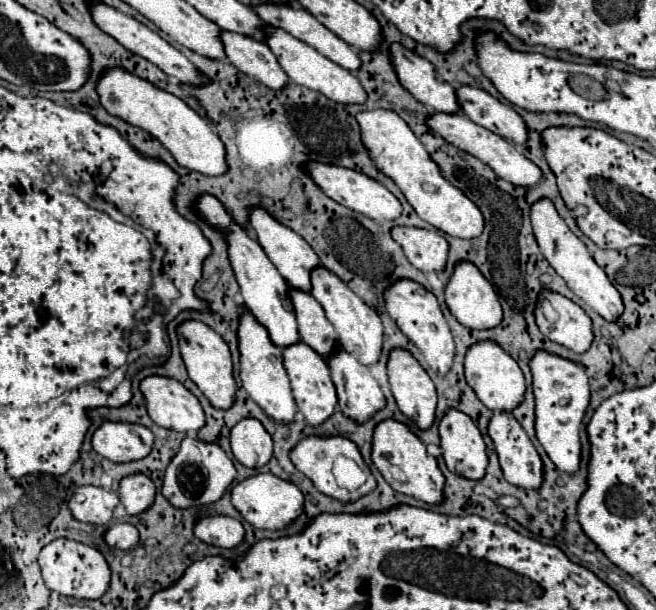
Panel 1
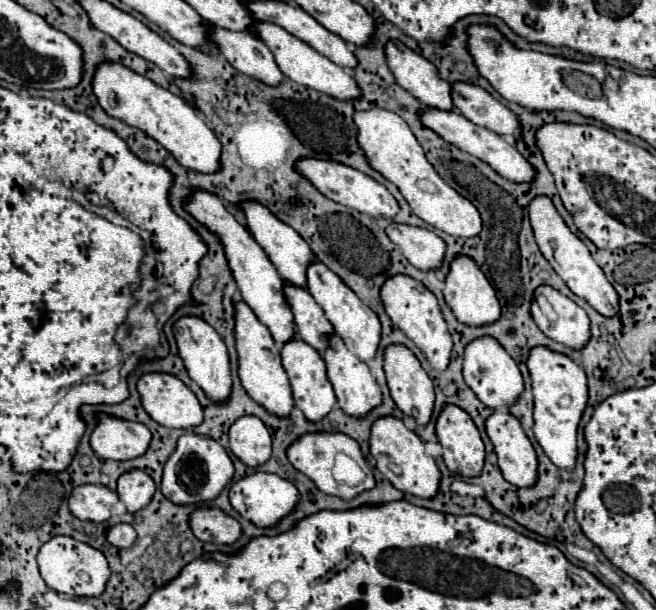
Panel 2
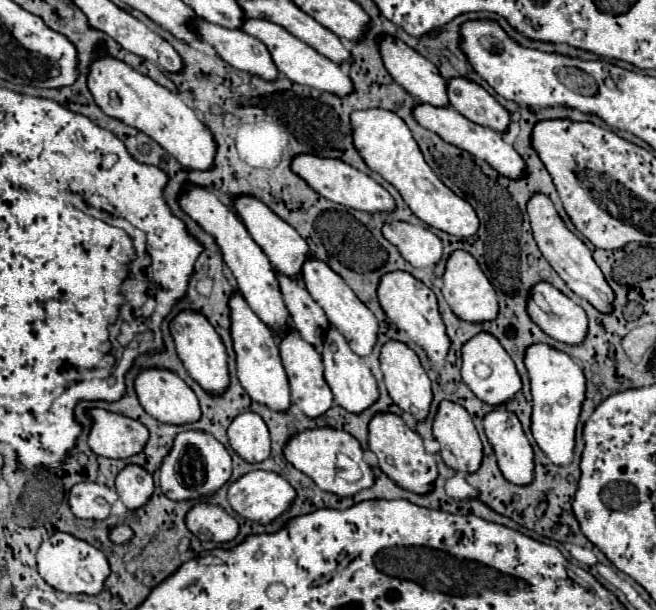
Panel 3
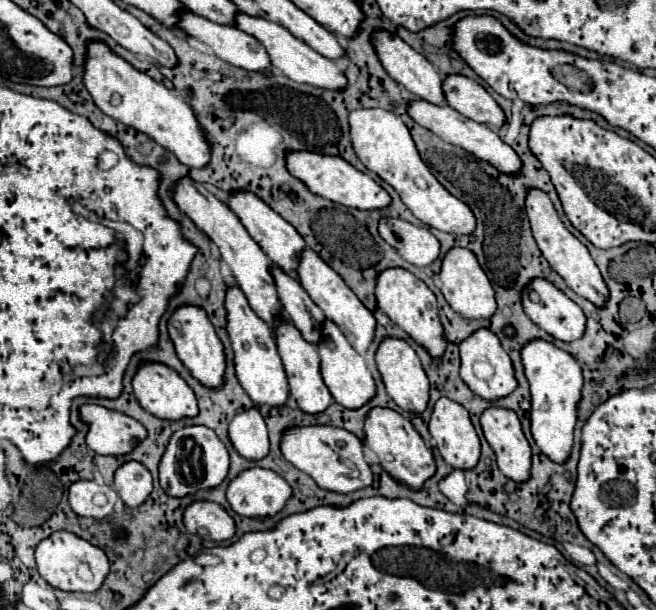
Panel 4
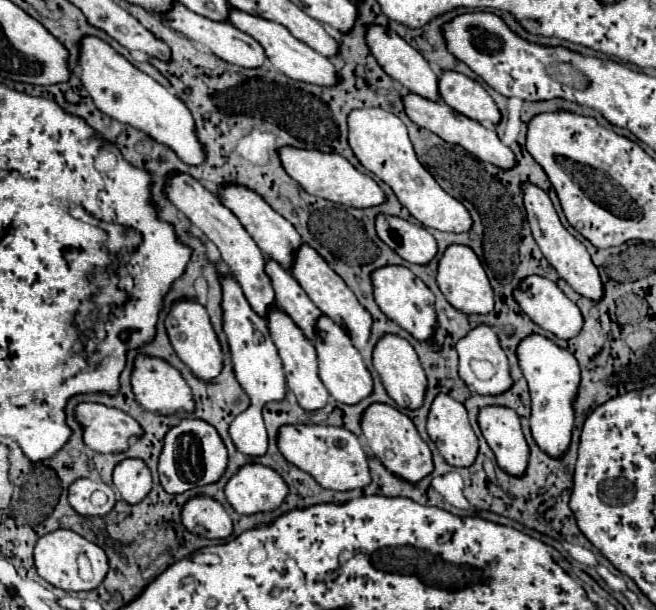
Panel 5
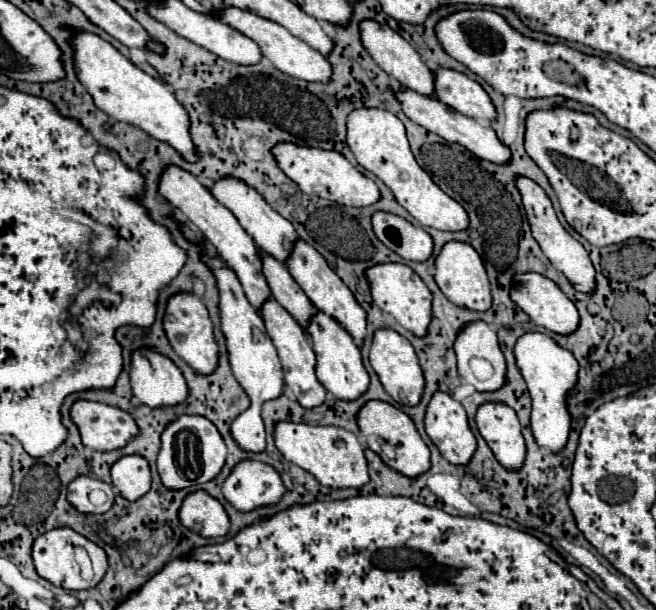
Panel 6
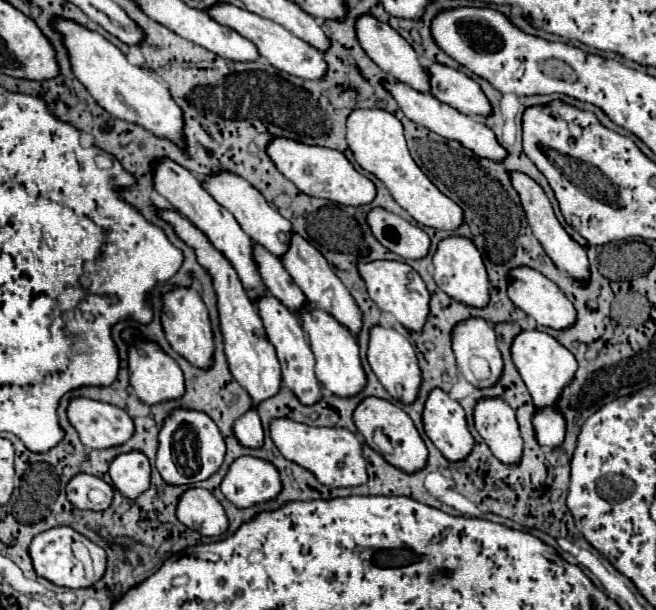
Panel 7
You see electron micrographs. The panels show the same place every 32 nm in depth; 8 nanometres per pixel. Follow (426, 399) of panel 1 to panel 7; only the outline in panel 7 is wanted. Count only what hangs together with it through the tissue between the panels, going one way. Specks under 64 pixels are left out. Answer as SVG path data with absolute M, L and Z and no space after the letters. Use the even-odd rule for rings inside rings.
M374 326L370 332L370 348L368 348L368 362L382 382L382 386L388 390L388 394L402 402L402 404L414 404L418 398L418 390L422 384L422 374L418 368L418 360L414 354L414 346L398 334L394 328L384 328L384 326Z

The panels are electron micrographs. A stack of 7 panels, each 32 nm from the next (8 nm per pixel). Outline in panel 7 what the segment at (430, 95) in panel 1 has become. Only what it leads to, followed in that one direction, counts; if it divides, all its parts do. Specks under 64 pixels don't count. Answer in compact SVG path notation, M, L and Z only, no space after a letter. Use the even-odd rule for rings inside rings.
M360 16L356 22L356 34L360 40L360 46L364 48L364 52L392 78L396 78L398 82L408 84L410 88L418 90L418 92L430 92L430 84L428 84L428 70L420 64L414 48L394 30L390 28L386 22L378 22L372 16Z

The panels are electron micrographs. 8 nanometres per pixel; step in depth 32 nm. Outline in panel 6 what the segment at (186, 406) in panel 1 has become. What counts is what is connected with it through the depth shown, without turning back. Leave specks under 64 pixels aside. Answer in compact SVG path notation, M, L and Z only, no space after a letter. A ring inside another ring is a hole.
M144 348L132 356L130 382L138 402L148 408L178 406L188 398L184 376L172 360Z

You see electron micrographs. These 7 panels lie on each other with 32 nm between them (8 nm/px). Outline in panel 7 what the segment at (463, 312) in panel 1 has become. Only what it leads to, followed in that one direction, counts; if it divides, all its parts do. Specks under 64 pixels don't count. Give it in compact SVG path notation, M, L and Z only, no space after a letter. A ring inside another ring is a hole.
M446 238L434 254L434 280L452 300L474 308L486 308L490 300L490 284L480 252L470 238Z

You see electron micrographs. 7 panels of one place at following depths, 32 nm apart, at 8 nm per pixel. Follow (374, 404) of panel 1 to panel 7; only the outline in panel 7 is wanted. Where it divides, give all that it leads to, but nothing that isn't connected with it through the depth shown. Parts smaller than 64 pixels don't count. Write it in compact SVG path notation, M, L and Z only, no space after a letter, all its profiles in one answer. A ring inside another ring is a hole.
M310 304L308 310L302 314L300 324L302 324L302 330L310 338L312 352L316 356L316 376L324 384L324 388L340 398L350 398L350 396L356 396L358 392L362 392L366 386L366 372L360 362L358 342L348 332L348 328L344 328L334 316L326 314L324 310L316 308L314 304Z

